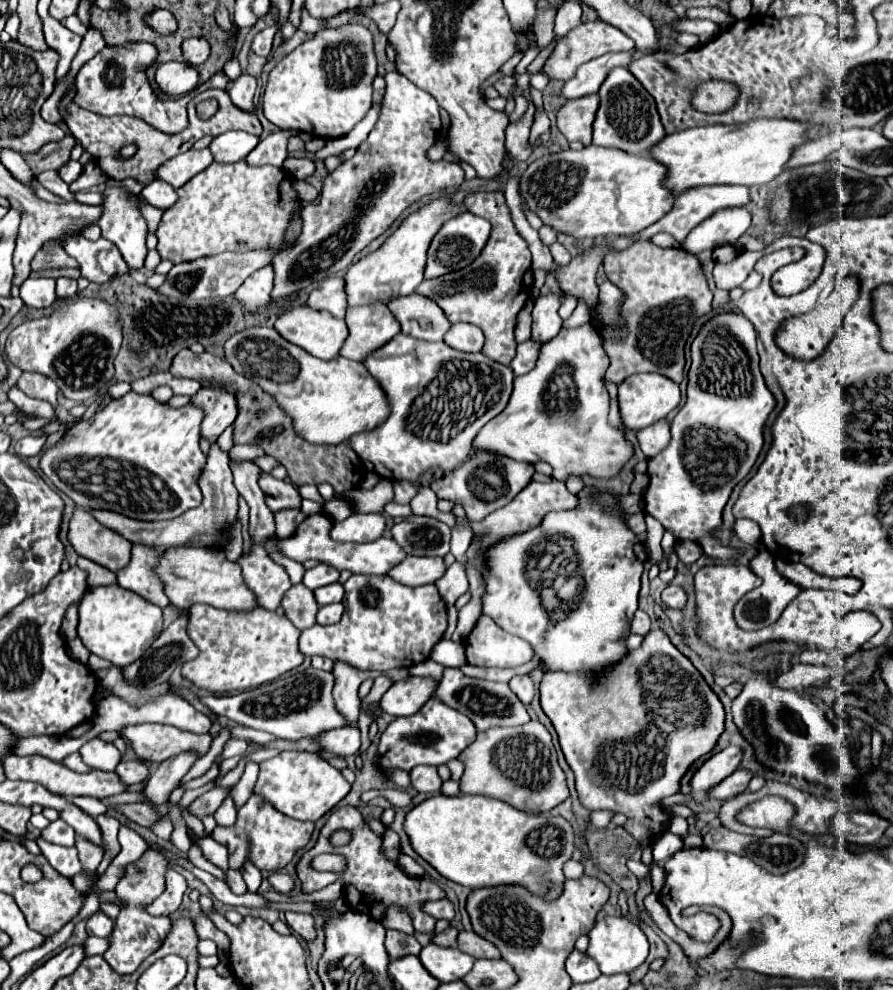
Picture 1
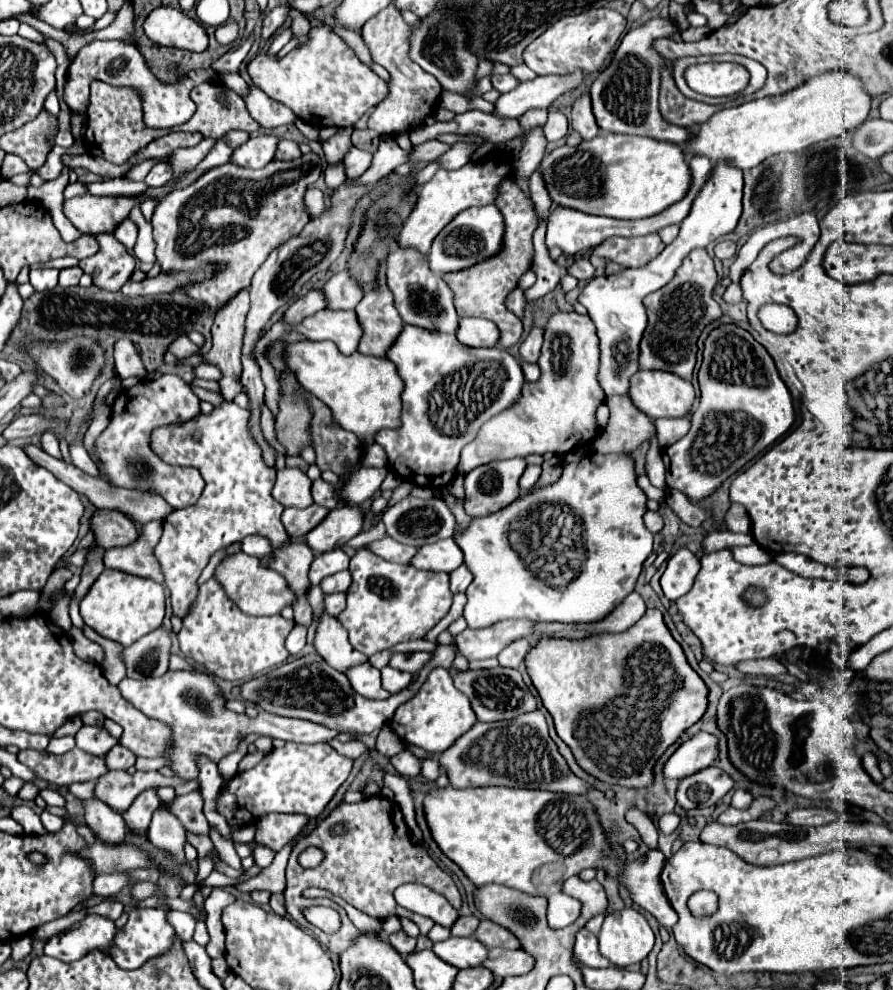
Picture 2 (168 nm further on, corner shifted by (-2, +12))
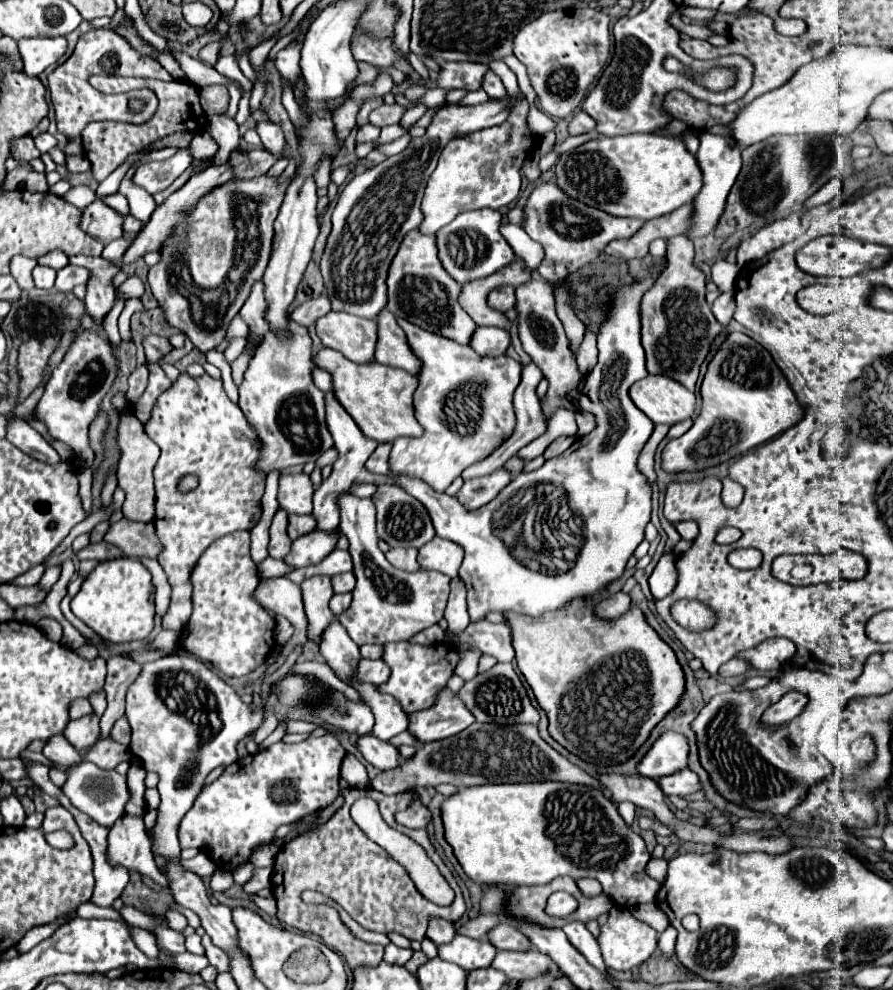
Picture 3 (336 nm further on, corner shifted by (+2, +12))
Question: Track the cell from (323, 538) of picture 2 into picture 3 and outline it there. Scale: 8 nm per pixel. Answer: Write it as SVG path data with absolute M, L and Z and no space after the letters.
M315 529L309 535L303 535L303 537L293 541L289 559L285 563L293 565L293 567L315 565L315 563L325 559L335 549L337 539L339 539L339 535L335 531Z

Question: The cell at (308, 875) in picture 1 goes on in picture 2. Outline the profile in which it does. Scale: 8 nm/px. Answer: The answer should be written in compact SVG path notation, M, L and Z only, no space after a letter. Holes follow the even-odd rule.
M383 795L365 797L363 801L353 803L353 805L345 805L345 803L337 805L329 813L329 817L319 823L319 827L313 831L313 835L305 837L303 841L299 841L295 845L295 849L289 857L289 865L287 865L287 887L285 887L287 913L291 915L291 919L295 919L301 927L309 929L311 933L315 931L313 925L309 925L307 919L301 915L301 909L303 909L303 895L301 893L307 887L327 889L333 895L347 899L347 903L351 903L355 909L359 909L375 919L387 919L391 915L407 917L421 929L421 935L429 933L431 921L427 917L421 917L421 915L397 905L393 891L401 883L427 885L429 889L443 895L455 909L461 909L463 899L461 899L461 893L455 887L453 879L437 867L437 863L429 857L429 853L423 845L415 845L411 841L409 829L405 833L403 829L399 829L395 825L395 821L393 821L395 809L397 809L397 803L393 803L391 799L385 799ZM339 823L345 827L345 833L333 835L331 829ZM313 845L325 853L323 863L317 865L315 869L303 869L299 865L297 857L301 851L305 851L307 847L313 847Z

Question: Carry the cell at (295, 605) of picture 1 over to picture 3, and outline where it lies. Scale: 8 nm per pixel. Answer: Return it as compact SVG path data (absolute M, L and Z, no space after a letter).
M283 509L277 511L271 523L271 541L269 541L269 555L273 559L285 559L291 551L291 539L287 535L287 513Z

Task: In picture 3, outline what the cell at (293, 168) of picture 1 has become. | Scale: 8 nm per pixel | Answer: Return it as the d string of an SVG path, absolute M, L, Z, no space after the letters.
M255 147L249 151L233 151L229 163L233 163L235 177L253 179L257 175L267 173L277 163L277 157L263 147Z

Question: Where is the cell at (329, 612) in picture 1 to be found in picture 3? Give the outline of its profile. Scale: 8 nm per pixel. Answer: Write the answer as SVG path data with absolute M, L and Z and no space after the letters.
M341 593L341 595L333 595L331 597L329 607L331 607L331 611L335 615L339 615L339 613L343 613L349 607L349 603L351 603L351 593Z

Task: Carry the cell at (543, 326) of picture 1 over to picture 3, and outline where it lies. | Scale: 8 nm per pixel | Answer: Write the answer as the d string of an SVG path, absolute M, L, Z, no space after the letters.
M535 363L523 365L523 371L521 371L521 383L519 383L519 387L517 387L517 391L515 391L515 399L513 399L513 401L515 401L515 413L517 413L517 427L515 427L513 435L511 435L511 437L509 437L497 451L493 451L489 457L485 457L483 461L475 463L473 467L467 467L467 469L461 473L463 479L469 479L469 477L481 477L481 475L493 473L497 467L503 467L505 461L507 461L509 457L513 457L521 447L525 447L527 443L531 443L533 439L537 439L539 435L545 433L547 421L545 421L545 417L541 415L541 403L539 403L539 397L537 397L537 393L535 393L537 383L539 383L541 379L543 379L543 375L541 375L541 371L539 371L539 367L537 367Z

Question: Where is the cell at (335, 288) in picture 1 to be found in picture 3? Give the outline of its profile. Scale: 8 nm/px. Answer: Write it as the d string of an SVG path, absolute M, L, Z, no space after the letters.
M289 319L285 333L269 331L263 337L263 343L257 347L245 371L245 381L239 387L239 407L261 439L263 453L259 467L265 473L311 463L333 447L325 423L325 393L313 383L311 373L311 337L309 331L293 319Z

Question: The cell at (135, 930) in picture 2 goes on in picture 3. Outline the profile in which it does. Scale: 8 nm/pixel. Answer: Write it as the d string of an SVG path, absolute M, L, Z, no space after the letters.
M173 955L171 961L175 963L177 969L187 971L187 973L199 973L201 969L205 969L209 965L205 955L201 955L201 957L195 957L195 955Z

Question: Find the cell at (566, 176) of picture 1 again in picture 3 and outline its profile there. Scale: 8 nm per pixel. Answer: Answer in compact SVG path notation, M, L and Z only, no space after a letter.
M633 133L621 137L597 137L579 145L577 149L561 153L555 165L555 183L571 199L601 209L613 217L637 217L649 221L653 217L671 213L685 203L691 203L697 195L697 189L701 189L701 169L697 159L685 149L683 141L657 133Z

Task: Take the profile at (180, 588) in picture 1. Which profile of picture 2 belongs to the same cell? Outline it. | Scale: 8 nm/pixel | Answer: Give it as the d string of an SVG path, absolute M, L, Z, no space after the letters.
M237 553L223 559L217 567L215 577L225 589L225 593L229 595L229 599L233 599L237 607L249 615L277 615L285 607L293 607L295 603L295 595L285 583L285 579L277 571L263 567L257 557L245 553Z

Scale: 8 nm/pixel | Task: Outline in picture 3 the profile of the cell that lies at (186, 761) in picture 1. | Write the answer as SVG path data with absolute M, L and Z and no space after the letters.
M123 815L109 831L109 861L115 865L125 865L141 875L151 877L157 885L167 887L165 877L155 865L151 853L151 841L143 815Z

